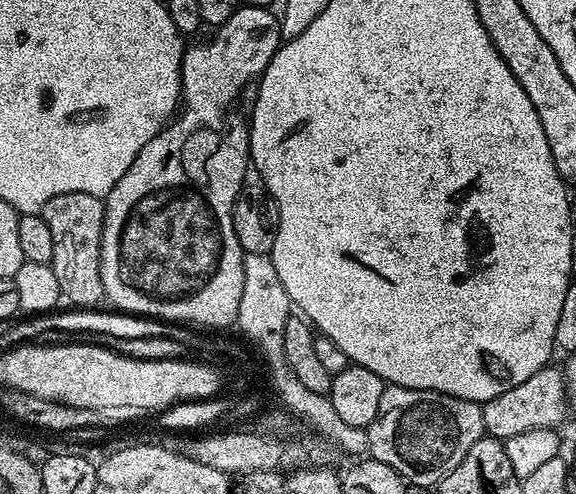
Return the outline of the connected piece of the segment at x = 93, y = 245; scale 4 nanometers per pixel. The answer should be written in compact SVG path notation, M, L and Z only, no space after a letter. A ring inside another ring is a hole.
M60 193L60 197L52 197L52 201L45 203L40 212L52 232L50 268L56 273L63 300L78 309L97 308L104 299L100 277L100 241L105 212L105 202L92 193Z

